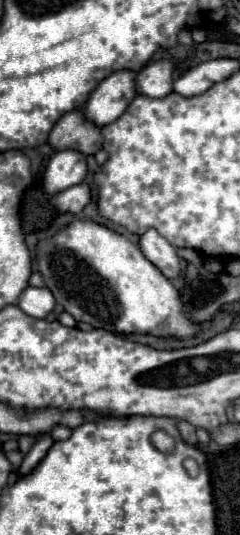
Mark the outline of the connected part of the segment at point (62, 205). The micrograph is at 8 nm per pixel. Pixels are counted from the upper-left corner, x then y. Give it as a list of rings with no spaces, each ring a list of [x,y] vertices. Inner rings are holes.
[[[80,184],[80,186],[72,186],[56,196],[52,196],[50,200],[50,206],[56,208],[58,212],[62,214],[78,214],[82,212],[82,208],[90,202],[92,194],[90,194],[90,188],[86,184]]]

